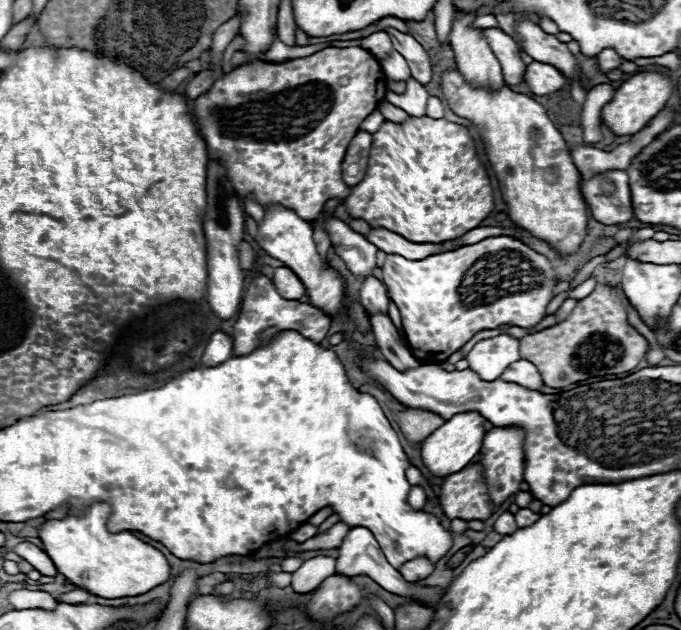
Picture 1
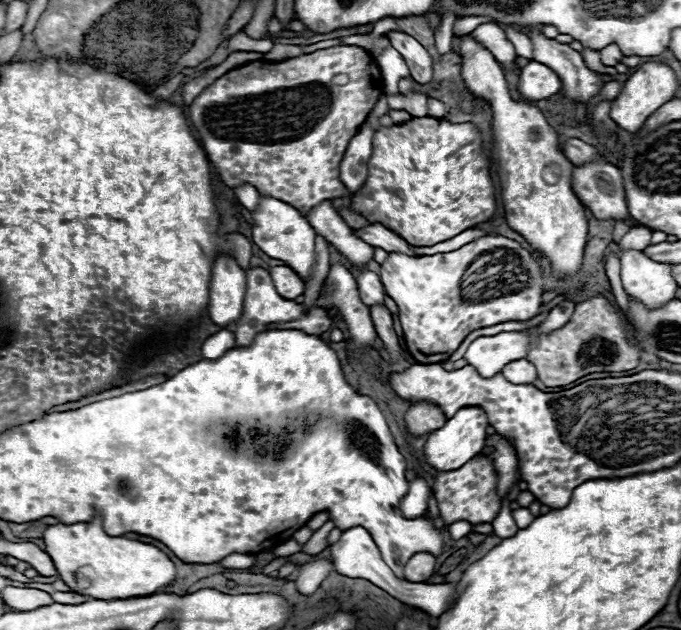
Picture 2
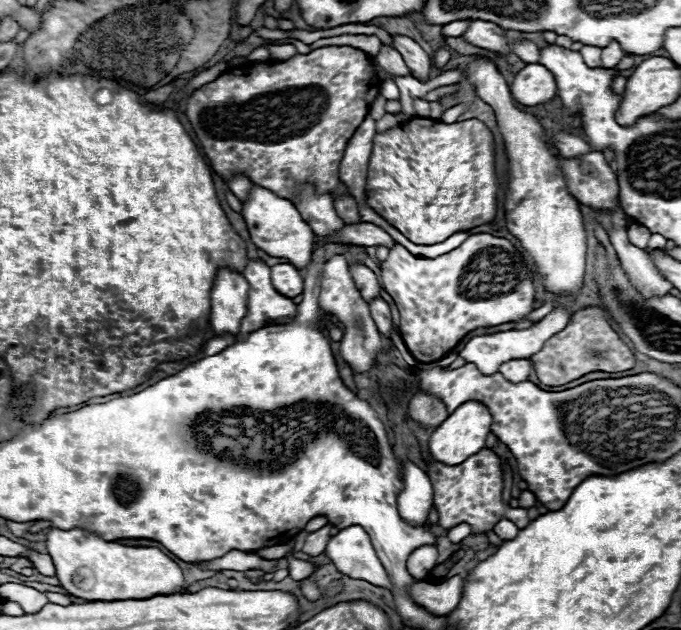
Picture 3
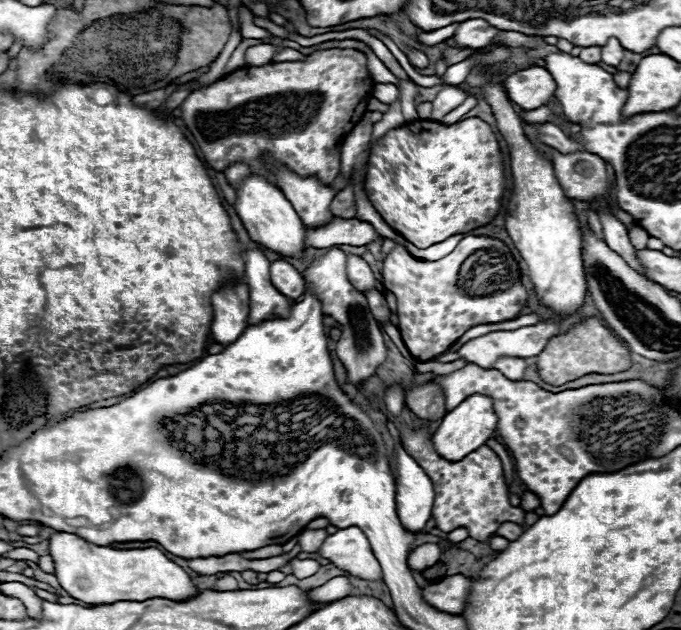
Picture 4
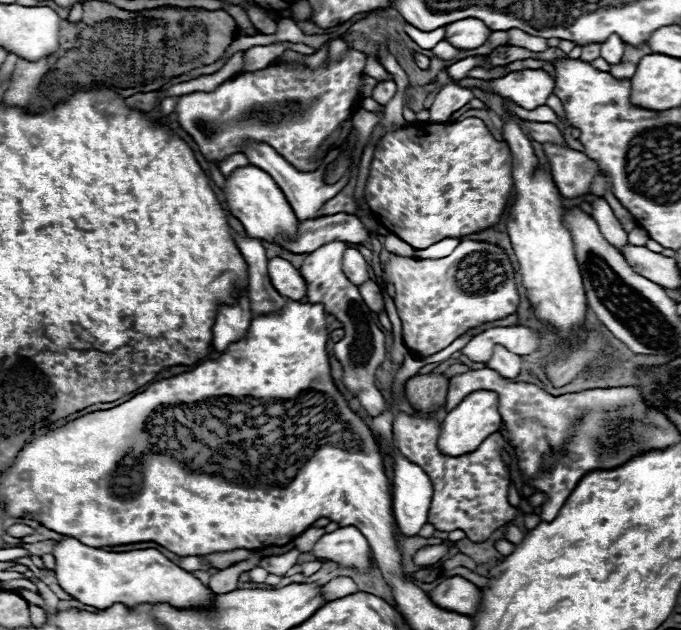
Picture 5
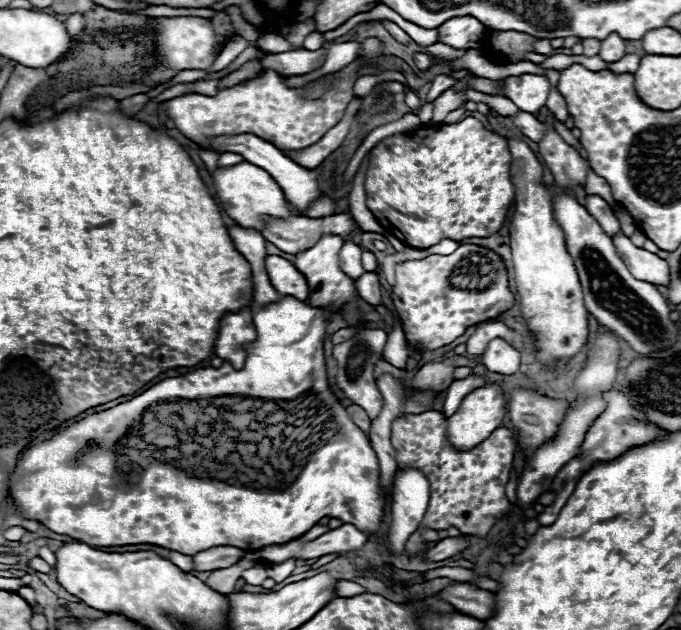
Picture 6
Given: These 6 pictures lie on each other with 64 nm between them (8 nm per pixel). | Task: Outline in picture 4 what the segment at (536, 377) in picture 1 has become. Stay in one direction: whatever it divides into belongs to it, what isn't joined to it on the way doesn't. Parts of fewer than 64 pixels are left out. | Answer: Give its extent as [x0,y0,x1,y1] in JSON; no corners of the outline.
[494,356,526,380]

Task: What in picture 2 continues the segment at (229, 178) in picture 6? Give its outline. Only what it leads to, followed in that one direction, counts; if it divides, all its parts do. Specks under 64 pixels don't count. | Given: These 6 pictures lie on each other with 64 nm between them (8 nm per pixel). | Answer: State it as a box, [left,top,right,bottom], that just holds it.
[250,196,316,280]

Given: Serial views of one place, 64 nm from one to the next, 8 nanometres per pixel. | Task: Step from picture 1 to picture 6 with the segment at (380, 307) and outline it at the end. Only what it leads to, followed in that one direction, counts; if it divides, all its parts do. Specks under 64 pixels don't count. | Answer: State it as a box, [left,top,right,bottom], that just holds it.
[340,240,364,280]

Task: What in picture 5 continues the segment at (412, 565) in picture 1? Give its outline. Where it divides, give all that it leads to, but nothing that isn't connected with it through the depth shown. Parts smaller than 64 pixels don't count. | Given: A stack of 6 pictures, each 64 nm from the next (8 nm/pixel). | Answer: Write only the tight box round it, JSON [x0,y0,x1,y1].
[414,542,452,566]

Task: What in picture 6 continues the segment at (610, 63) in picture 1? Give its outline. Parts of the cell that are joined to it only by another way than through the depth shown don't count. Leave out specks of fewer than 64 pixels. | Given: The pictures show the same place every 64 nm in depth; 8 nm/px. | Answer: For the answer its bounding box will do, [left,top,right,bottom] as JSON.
[600,32,626,62]

